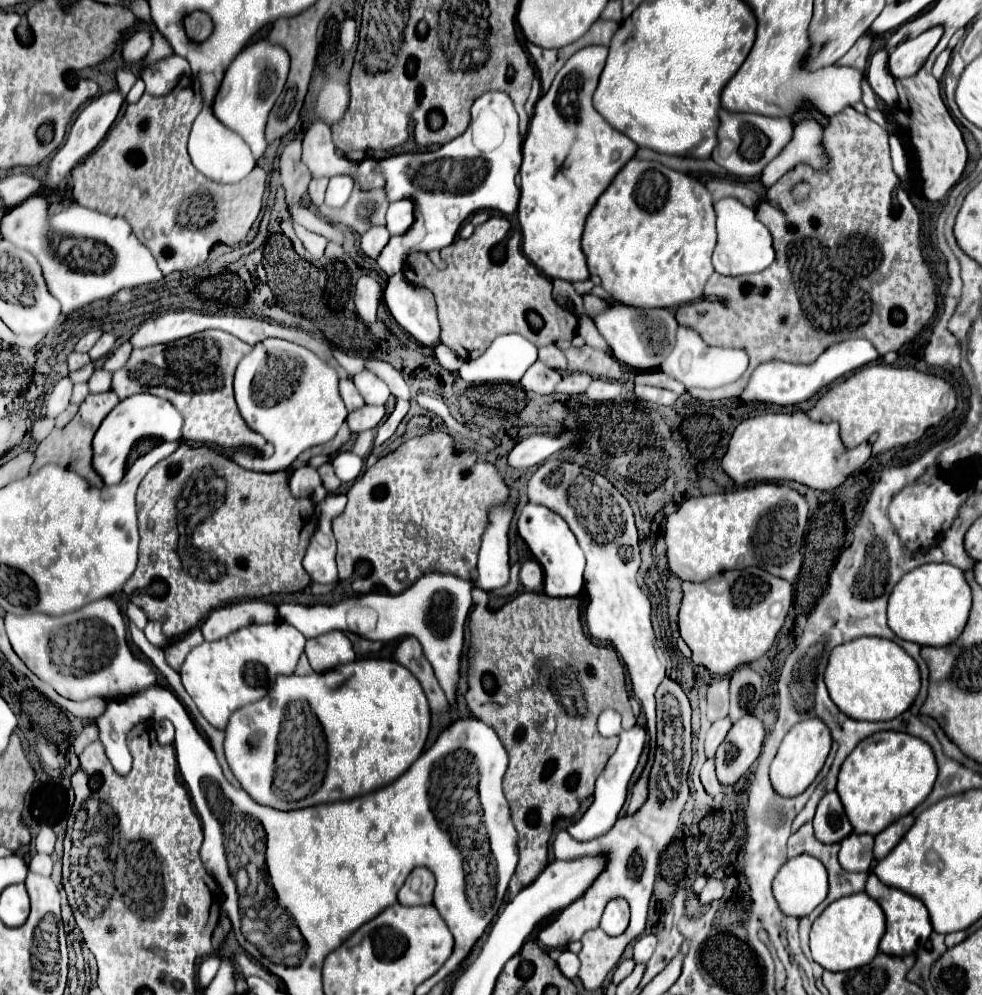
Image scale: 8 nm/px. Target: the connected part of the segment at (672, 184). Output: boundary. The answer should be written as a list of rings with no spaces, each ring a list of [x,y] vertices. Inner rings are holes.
[[[630,159],[622,171],[614,177],[614,181],[610,183],[610,187],[600,195],[600,199],[596,201],[594,209],[590,211],[588,219],[586,219],[586,227],[584,227],[584,235],[582,235],[582,251],[588,259],[588,269],[590,275],[598,275],[602,279],[602,287],[612,295],[614,301],[624,303],[624,305],[632,305],[632,307],[642,307],[642,309],[650,309],[650,307],[678,307],[690,301],[696,301],[702,297],[704,293],[704,285],[708,281],[708,277],[714,273],[712,267],[712,251],[716,245],[716,213],[714,213],[714,201],[710,191],[698,181],[692,179],[686,173],[674,171],[658,161],[640,161],[640,159]]]

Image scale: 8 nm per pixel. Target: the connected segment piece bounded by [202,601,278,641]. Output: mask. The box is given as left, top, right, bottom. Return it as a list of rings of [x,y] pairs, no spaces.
[[[242,601],[212,611],[202,625],[202,635],[206,641],[216,641],[250,623],[272,623],[276,619],[278,611],[274,605],[266,601]]]

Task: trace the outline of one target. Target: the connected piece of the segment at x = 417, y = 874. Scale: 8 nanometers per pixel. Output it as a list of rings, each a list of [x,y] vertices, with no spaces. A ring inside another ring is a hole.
[[[416,867],[398,891],[398,901],[402,905],[432,905],[434,885],[436,881],[432,871],[426,867]]]

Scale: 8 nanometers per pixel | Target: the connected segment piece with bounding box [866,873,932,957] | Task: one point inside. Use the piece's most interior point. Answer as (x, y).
(908, 925)

